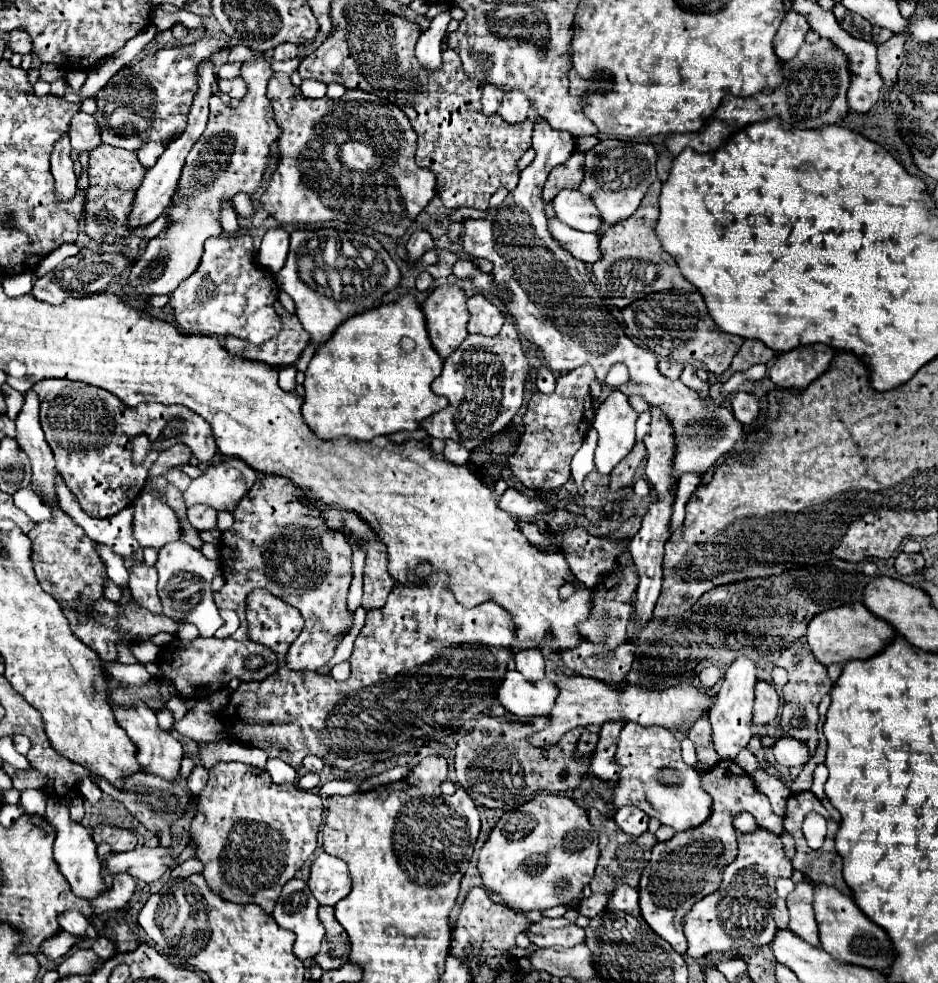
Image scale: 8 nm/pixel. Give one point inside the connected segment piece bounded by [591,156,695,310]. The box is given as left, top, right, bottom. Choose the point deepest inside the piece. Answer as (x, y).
(632, 264)

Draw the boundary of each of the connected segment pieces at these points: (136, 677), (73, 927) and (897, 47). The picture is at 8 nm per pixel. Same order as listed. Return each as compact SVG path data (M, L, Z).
M109 662L107 666L107 680L127 682L128 685L137 685L147 683L153 678L146 670L146 668L139 662L137 664L123 664L120 662Z
M69 910L69 912L63 912L59 916L59 924L61 924L61 928L65 932L69 932L69 934L73 934L77 938L83 938L85 930L89 926L89 920L83 914L79 914L77 910Z
M901 32L889 38L885 44L879 44L879 74L883 74L885 86L893 86L897 80L897 70L905 58L905 42L909 34Z

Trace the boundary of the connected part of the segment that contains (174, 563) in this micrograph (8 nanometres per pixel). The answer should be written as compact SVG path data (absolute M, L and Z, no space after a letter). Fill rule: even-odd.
M177 540L177 542L171 542L167 546L163 546L159 550L159 558L157 558L157 564L155 564L157 572L159 572L159 598L163 602L163 614L185 624L185 622L191 622L199 628L201 636L213 636L215 630L219 626L223 626L223 620L219 616L219 610L213 602L213 592L211 592L211 580L221 574L221 566L217 560L209 560L203 556L201 550ZM199 580L199 590L195 586L195 582ZM179 582L187 582L187 590L181 592L183 586L179 586ZM203 588L203 592L201 592Z

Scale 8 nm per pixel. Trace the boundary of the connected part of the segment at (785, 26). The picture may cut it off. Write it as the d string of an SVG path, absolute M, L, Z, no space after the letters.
M789 8L775 36L775 54L779 54L779 58L783 60L793 58L793 54L797 54L801 44L805 42L807 32L811 32L811 24L807 22L807 18L799 12L795 14L795 10Z

